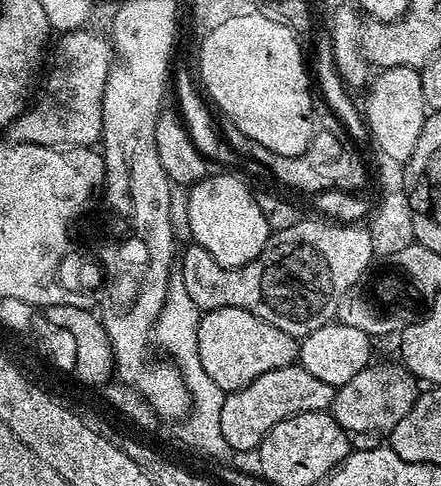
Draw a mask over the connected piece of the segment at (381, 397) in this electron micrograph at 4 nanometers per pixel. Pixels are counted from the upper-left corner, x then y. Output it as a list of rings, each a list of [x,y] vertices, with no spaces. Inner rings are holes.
[[[372,364],[366,366],[361,372],[357,372],[357,376],[353,376],[353,380],[349,380],[349,384],[336,389],[335,399],[329,412],[348,435],[371,432],[387,436],[394,425],[400,423],[405,414],[413,408],[420,393],[415,375],[402,365],[378,366],[378,364]]]

